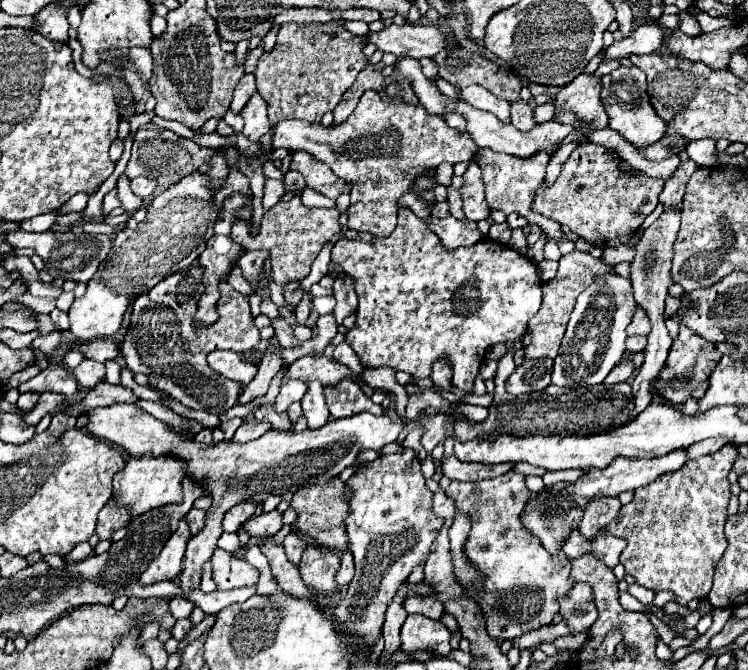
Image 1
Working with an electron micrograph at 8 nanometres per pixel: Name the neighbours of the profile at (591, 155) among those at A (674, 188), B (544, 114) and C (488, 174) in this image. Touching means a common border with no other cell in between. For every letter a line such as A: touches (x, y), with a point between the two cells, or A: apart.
A: touches (660, 191)
B: apart
C: touches (540, 212)

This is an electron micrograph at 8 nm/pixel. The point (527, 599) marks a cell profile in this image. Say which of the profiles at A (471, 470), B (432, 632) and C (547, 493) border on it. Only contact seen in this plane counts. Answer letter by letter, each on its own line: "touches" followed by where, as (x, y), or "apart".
A: touches (483, 479)
B: apart
C: touches (531, 532)

